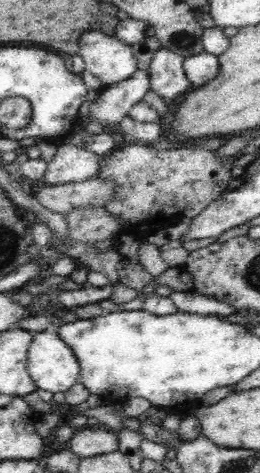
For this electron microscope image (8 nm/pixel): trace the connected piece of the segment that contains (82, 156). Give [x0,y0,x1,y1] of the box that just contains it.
[41,143,101,184]

